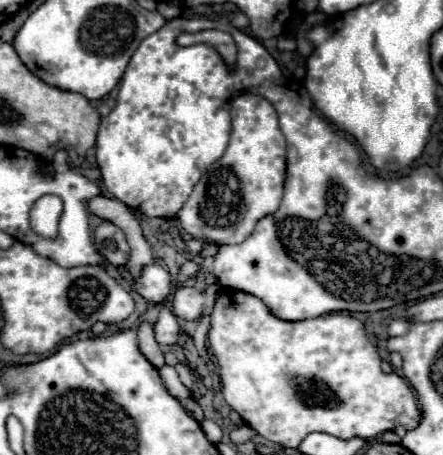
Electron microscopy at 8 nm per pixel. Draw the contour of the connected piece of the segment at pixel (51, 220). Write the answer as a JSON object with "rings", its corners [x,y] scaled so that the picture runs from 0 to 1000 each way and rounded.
{"rings":[[[99,429],[79,444],[68,464],[68,495],[93,521],[131,514],[133,477],[142,468],[142,442],[124,429]]]}

